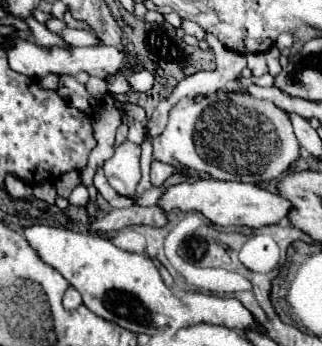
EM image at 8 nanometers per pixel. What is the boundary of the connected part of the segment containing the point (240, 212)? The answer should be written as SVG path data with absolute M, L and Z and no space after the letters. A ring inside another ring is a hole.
M199 178L193 184L179 182L179 184L167 186L157 204L165 214L169 214L173 208L181 212L195 210L219 226L249 226L249 228L279 224L283 218L287 218L287 212L291 210L289 200L281 198L279 194L267 192L255 184L225 182L225 180L213 180L213 178Z

